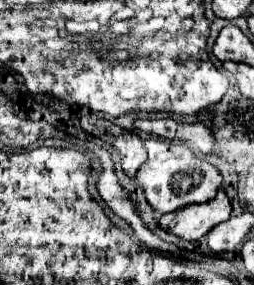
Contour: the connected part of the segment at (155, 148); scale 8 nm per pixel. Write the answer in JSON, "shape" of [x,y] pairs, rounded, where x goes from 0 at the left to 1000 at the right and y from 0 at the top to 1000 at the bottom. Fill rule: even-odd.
{"shape":[[[575,495],[583,565],[543,593],[535,635],[575,677],[583,712],[622,747],[677,747],[748,712],[803,712],[850,684],[874,649],[874,614],[843,579],[819,579],[764,537],[740,544],[740,523],[717,502],[669,495]]]}

